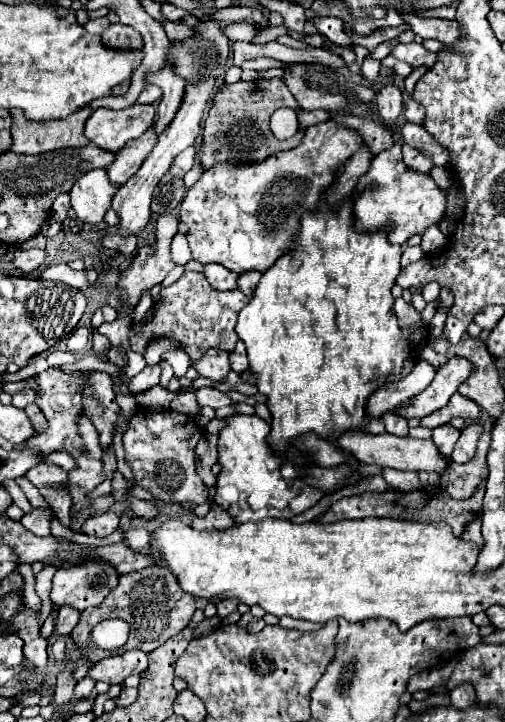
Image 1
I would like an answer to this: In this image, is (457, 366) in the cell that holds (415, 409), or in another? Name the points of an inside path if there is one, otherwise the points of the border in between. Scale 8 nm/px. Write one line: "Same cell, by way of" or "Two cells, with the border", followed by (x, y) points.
Same cell, by way of (434, 404)

